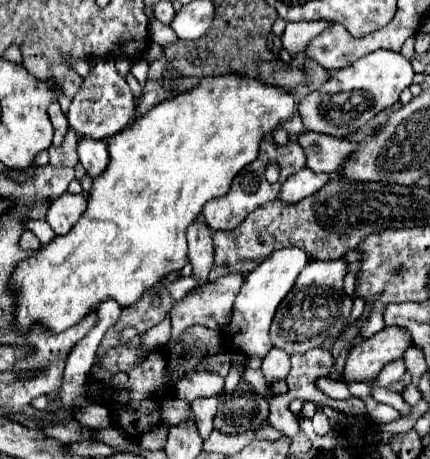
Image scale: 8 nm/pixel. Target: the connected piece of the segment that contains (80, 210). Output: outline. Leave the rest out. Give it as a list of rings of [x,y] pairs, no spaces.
[[[63,193],[61,197],[51,201],[45,221],[51,225],[55,235],[65,235],[85,213],[85,207],[87,207],[87,199],[83,195]]]

